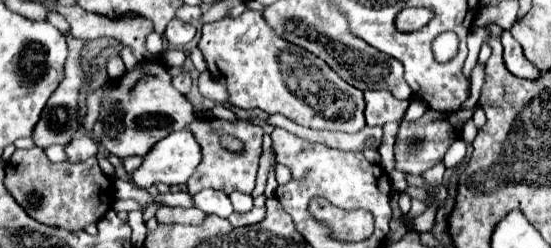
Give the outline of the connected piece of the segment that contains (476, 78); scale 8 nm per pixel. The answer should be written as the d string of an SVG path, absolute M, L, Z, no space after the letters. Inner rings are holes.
M475 63L473 71L471 71L471 97L467 99L467 103L463 107L473 107L479 99L479 91L483 87L483 81L485 81L485 63Z

